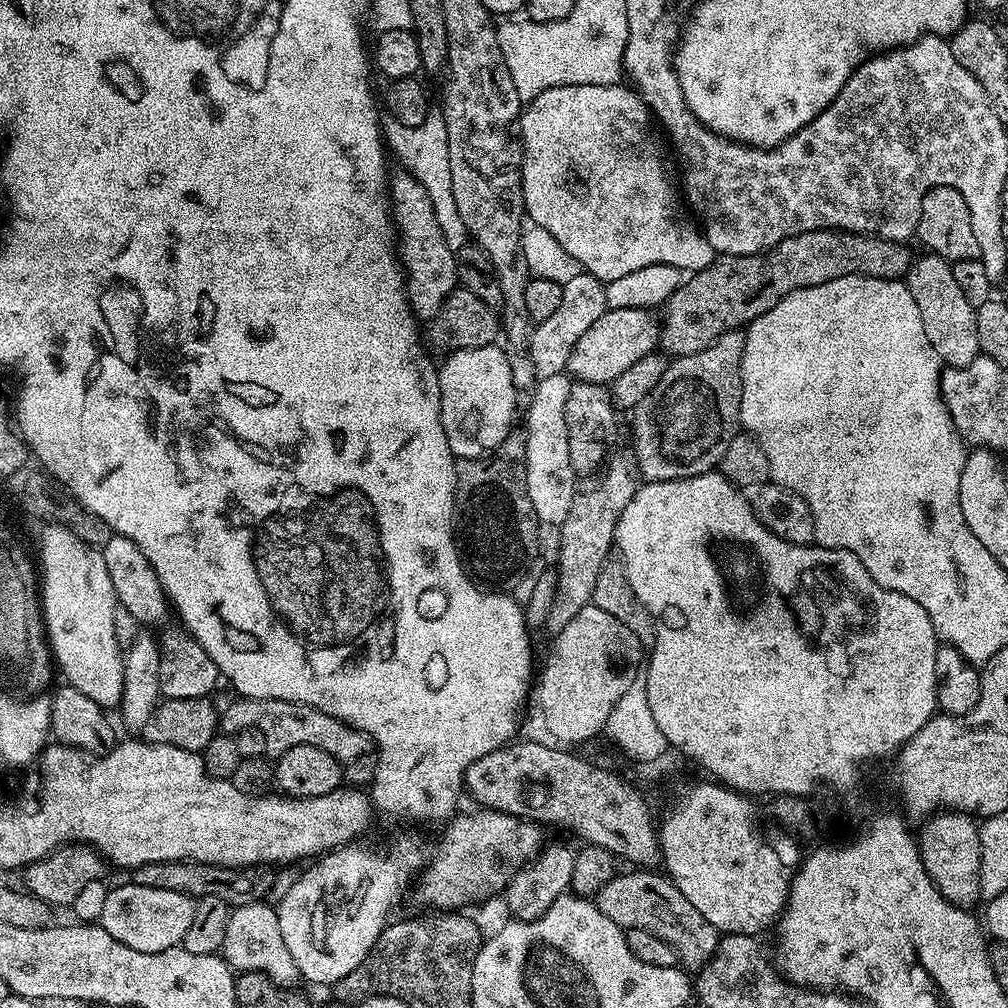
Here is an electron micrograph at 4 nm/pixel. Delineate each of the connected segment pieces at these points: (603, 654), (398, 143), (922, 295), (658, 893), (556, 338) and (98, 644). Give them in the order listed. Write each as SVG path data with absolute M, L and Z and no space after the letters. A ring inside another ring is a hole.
M590 603L562 630L551 637L552 645L548 648L548 657L544 660L544 669L539 669L538 679L534 684L534 700L540 703L540 716L544 719L544 728L553 736L551 739L560 746L576 746L572 744L584 744L592 740L596 735L603 733L608 726L610 710L622 698L628 687L638 679L639 670L642 668L642 645L640 639L614 614L606 614L606 610L598 610L596 604Z
M432 110L429 111L426 122L422 122L422 126L391 127L385 127L382 132L391 155L393 157L396 155L400 159L399 167L416 179L426 190L430 206L434 206L434 218L438 218L438 230L442 230L442 238L453 246L463 245L468 231L462 222L462 214L458 214L458 206L454 206L454 190L450 182L448 139L443 115L439 111Z
M917 255L908 268L908 289L914 294L914 302L918 302L922 330L926 330L926 338L930 338L930 346L934 346L938 358L949 368L961 368L981 355L975 307L966 302L966 294L962 294L954 279L952 264L941 256L923 255Z
M652 870L628 871L632 872L613 875L612 880L596 893L594 903L597 910L606 914L606 918L620 928L650 930L650 934L662 938L666 946L675 950L677 961L685 969L703 968L720 945L722 933L710 926L710 922L706 922L706 918L702 918L702 914L698 914L690 902L686 902L686 894L682 894L682 890L678 890L678 886L674 886L667 875L655 876L657 873Z
M582 270L574 278L570 278L563 284L562 302L558 305L558 310L554 310L551 318L546 318L546 322L535 325L528 342L528 357L537 377L546 376L559 377L568 367L570 350L574 350L574 342L602 318L602 314L607 309L605 285L595 277Z
M45 523L40 532L38 572L42 577L42 607L47 641L51 647L55 667L59 671L61 668L68 679L65 681L82 694L86 694L86 698L90 698L101 708L112 710L119 705L124 693L124 658L122 644L120 648L121 637L116 627L118 601L114 582L110 582L103 551L84 544L82 538L73 532L67 523L62 523Z

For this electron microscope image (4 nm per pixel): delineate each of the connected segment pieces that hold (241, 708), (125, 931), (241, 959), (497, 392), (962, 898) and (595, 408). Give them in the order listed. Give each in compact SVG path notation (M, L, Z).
M236 698L225 710L223 708L218 728L223 735L236 735L244 729L262 730L266 738L266 753L276 758L294 746L318 746L318 750L334 754L341 765L346 765L354 762L354 758L362 758L362 754L373 751L374 748L372 739L362 730L351 728L336 716L322 714L322 710L314 706L286 702L285 699Z
M113 887L109 891L98 921L100 927L118 942L139 952L161 952L177 947L183 941L186 930L190 930L190 922L194 922L196 905L193 897L174 890L127 887Z
M267 902L237 904L229 911L222 955L233 973L261 972L279 988L295 989L299 985L296 983L301 983L298 962L294 962L290 950L286 950L286 942L278 926L276 908Z
M491 344L477 348L458 348L451 353L452 357L443 365L439 365L440 373L440 421L446 430L446 438L450 442L452 455L457 458L473 460L491 452L510 434L508 428L512 424L512 415L516 412L518 393L512 375L510 362L506 358L503 347Z
M941 810L923 821L924 829L918 832L920 857L926 874L934 886L952 904L959 908L971 909L975 900L981 899L979 888L980 859L982 846L979 845L980 830L971 815Z
M585 380L569 383L568 393L563 393L564 433L568 447L568 461L577 477L584 478L601 471L610 455L608 447L616 436L616 416L609 389L602 384L591 384Z

